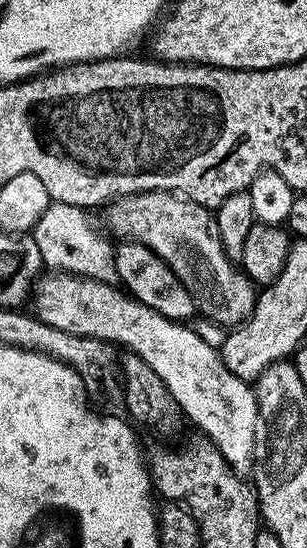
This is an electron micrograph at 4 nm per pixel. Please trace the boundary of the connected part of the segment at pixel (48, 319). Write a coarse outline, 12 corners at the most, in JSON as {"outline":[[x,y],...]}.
{"outline":[[49,273],[37,318],[143,357],[238,475],[257,393],[184,322],[113,283]]}

